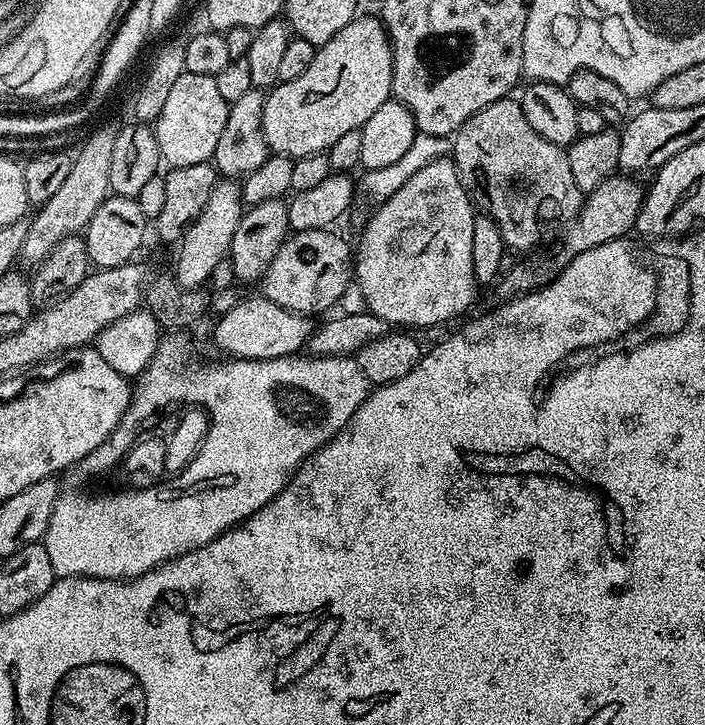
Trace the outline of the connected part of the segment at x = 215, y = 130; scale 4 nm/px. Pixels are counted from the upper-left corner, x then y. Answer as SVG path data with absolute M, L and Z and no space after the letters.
M184 71L182 78L174 82L170 95L166 97L166 106L162 106L162 114L154 121L156 141L165 165L194 166L194 162L209 162L214 154L214 146L218 146L218 138L222 138L222 130L226 126L228 103L218 91L215 76L206 74L190 74Z

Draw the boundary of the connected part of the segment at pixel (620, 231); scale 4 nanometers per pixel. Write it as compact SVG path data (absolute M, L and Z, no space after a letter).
M617 174L606 178L593 192L587 193L580 213L563 229L564 241L557 248L550 249L545 256L536 257L536 254L532 254L521 259L524 260L521 264L513 263L508 271L495 281L497 301L507 302L516 299L517 296L525 296L528 292L535 292L537 288L549 284L578 254L594 250L594 246L602 246L611 240L627 237L628 231L631 233L635 229L636 219L644 201L645 189L642 184L640 188L636 180L639 179L628 174Z

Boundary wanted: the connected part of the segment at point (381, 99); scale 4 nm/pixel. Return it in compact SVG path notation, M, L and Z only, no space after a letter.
M360 14L355 20L351 20L349 24L342 26L342 30L338 30L338 34L334 34L334 38L330 38L330 42L317 47L314 62L310 62L310 67L298 79L281 80L275 88L265 95L264 109L262 110L262 134L273 153L293 158L318 154L319 152L327 153L328 148L334 146L334 142L338 142L338 138L342 138L342 134L347 134L349 130L355 128L360 129L366 122L366 118L370 118L370 114L374 114L374 110L378 110L378 106L382 106L390 99L392 96L392 44L388 40L388 32L384 29L383 23L375 15L372 16Z

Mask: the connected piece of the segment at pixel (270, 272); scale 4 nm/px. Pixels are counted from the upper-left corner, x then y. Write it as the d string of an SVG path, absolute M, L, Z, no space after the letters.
M319 228L318 230L306 230L305 232L292 232L284 245L274 254L274 262L266 270L266 274L258 281L259 295L266 297L270 302L278 302L291 312L301 312L303 316L315 317L316 312L324 312L332 308L344 296L348 284L350 288L350 269L354 264L354 252L340 236L335 236L335 231Z

